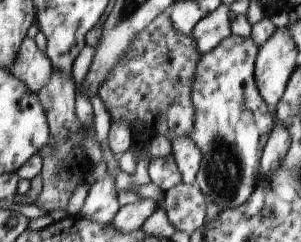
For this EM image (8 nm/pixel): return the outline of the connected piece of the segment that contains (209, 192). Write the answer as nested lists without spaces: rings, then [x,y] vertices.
[[[230,35],[214,50],[200,54],[189,93],[192,105],[195,107],[195,122],[188,137],[202,154],[195,182],[208,202],[213,202],[220,210],[237,208],[247,202],[254,193],[261,172],[261,155],[276,124],[275,116],[272,116],[264,98],[257,90],[255,61],[258,52],[259,47],[250,38]]]

